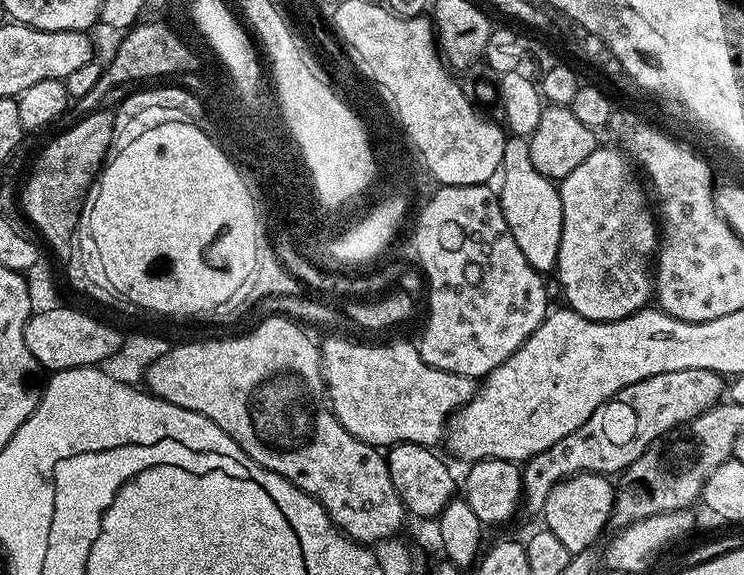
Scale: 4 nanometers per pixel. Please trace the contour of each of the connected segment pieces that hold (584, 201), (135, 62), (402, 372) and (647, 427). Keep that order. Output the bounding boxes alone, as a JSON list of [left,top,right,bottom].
[[554,146,658,320],[62,22,196,126],[322,336,478,450],[522,370,725,514]]

